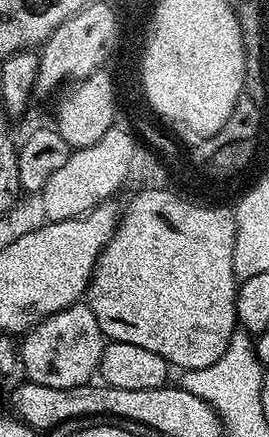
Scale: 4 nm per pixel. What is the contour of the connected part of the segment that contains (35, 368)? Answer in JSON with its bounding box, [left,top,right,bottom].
[19,303,106,388]

